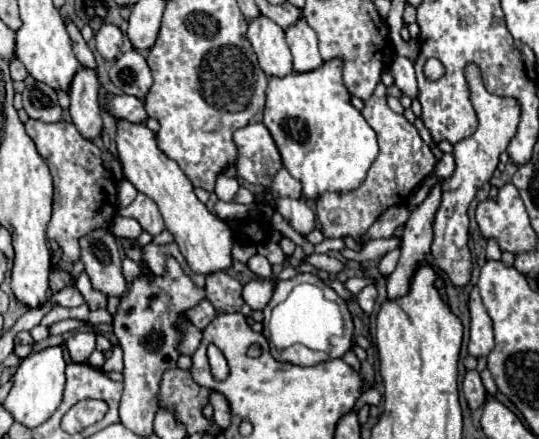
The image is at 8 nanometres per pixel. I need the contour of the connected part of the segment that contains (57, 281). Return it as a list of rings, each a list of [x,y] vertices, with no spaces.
[[[61,268],[49,274],[49,286],[51,286],[53,292],[57,292],[57,290],[61,290],[65,284],[73,284],[73,282],[75,282],[73,276],[67,274],[67,272],[63,272]]]

